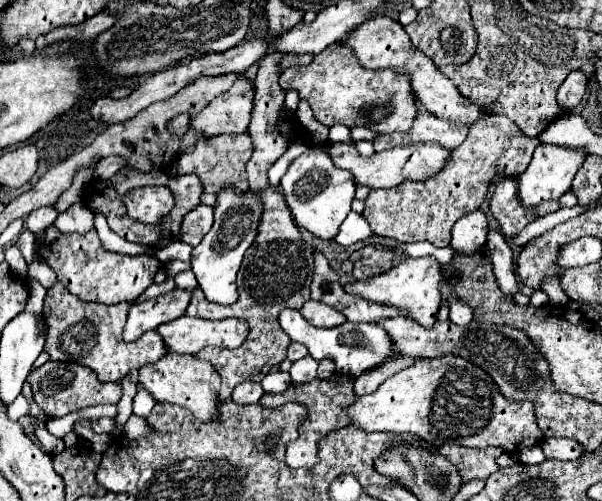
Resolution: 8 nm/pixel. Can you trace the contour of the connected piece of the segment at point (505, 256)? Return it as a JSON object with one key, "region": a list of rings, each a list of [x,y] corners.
{"region":[[[490,231],[488,233],[486,245],[490,249],[496,283],[500,285],[504,295],[510,295],[510,299],[514,299],[514,295],[520,289],[518,289],[518,281],[516,281],[516,273],[514,273],[514,253],[512,253],[512,247],[506,243],[504,235],[498,233],[498,231]]]}

